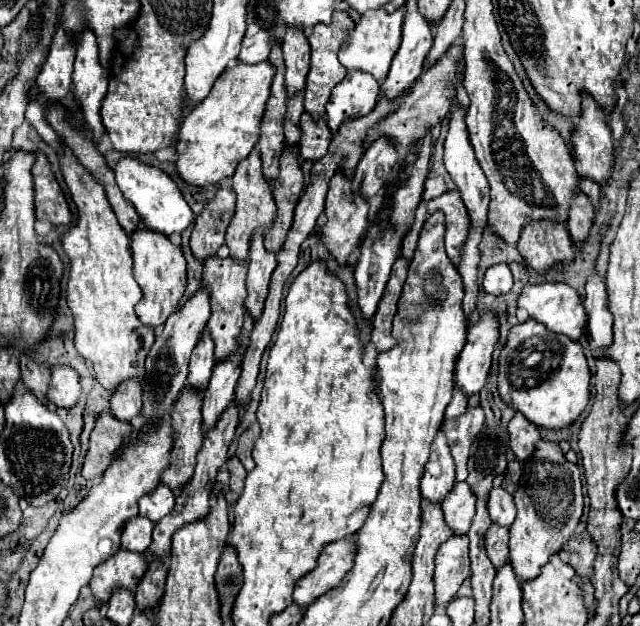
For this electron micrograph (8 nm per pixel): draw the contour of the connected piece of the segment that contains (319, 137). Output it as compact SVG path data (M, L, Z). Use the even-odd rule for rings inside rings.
M302 113L300 131L302 131L302 137L298 141L300 157L310 159L310 161L324 157L324 153L328 151L328 145L332 141L332 131L328 129L326 119L314 121L308 113Z

